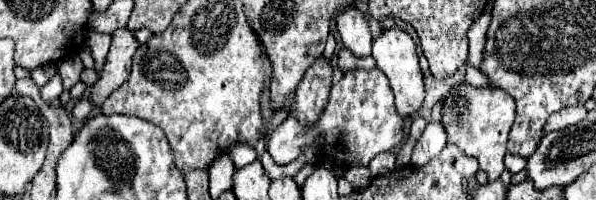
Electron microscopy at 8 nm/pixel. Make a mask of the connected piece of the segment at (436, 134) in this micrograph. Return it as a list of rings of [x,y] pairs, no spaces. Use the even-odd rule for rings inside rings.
[[[433,121],[427,125],[427,129],[423,131],[421,139],[417,141],[415,149],[413,149],[413,157],[411,157],[411,165],[421,167],[425,163],[429,163],[431,157],[435,157],[435,153],[441,153],[441,149],[447,143],[447,133],[441,121]]]

